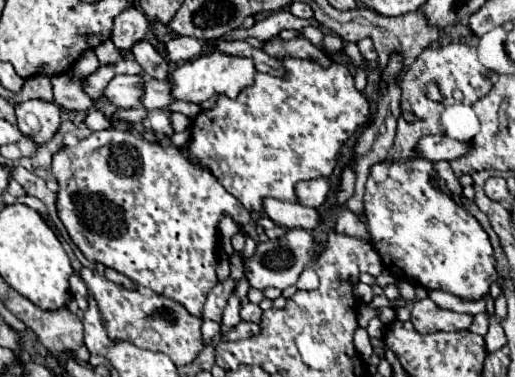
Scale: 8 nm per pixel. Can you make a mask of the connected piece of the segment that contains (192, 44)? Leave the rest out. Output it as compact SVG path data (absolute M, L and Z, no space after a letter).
M175 37L167 43L167 59L175 63L185 63L207 51L207 41L195 37Z

